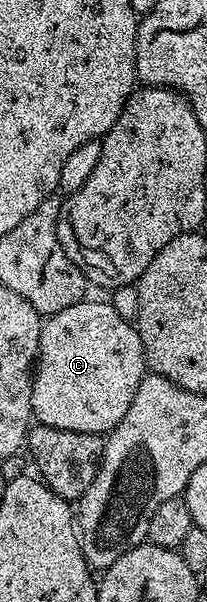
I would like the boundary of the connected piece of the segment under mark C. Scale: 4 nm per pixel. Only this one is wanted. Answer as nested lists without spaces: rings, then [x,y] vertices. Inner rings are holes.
[[[85,300],[74,303],[43,321],[32,376],[33,417],[49,428],[94,435],[109,433],[128,412],[128,406],[131,405],[132,398],[135,397],[135,392],[145,374],[143,343],[140,342],[137,327],[116,312],[109,301]]]

